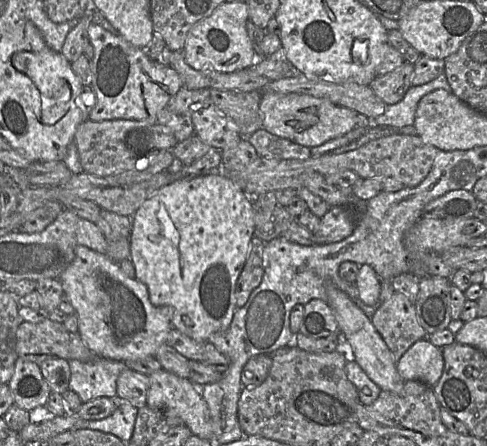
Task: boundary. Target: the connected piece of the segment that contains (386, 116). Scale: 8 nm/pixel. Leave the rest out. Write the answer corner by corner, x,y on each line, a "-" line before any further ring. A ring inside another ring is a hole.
444,71
426,84
411,86
402,100
395,104
387,105
382,115
369,118
369,120
371,124
376,124
374,126
402,128
413,125
419,101
424,95
437,89
452,92

